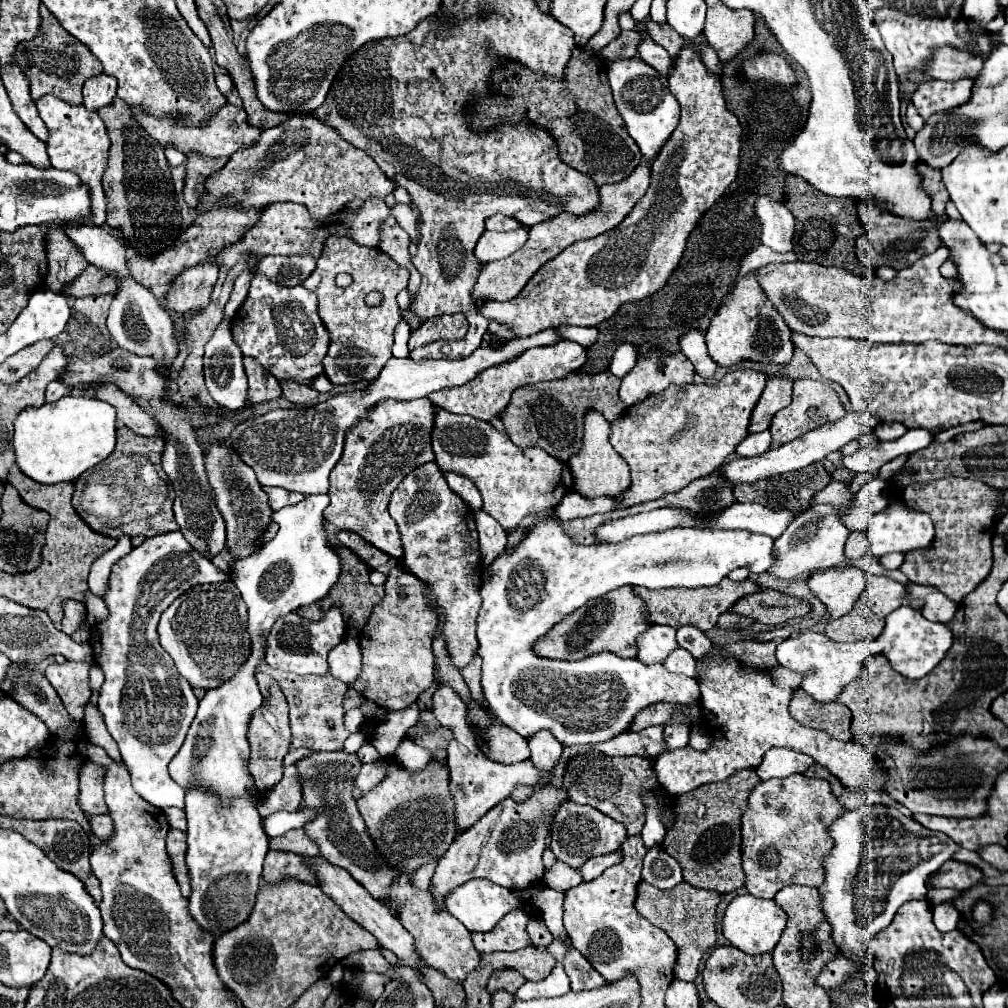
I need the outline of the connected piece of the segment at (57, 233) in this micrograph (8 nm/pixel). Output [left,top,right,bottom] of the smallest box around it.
[45,222,89,294]

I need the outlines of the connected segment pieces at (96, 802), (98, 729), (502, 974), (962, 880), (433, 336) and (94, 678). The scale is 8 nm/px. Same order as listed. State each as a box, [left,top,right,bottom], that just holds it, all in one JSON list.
[[79,762,109,816],[85,704,121,764],[487,970,527,994],[929,860,983,890],[409,314,469,350],[89,664,104,705]]

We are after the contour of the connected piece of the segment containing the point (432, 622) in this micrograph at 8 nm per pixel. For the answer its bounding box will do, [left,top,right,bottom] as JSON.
[351,568,437,710]

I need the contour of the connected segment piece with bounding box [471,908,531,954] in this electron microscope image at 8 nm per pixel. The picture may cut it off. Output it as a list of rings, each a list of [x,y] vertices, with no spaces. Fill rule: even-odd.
[[[511,910],[501,918],[501,922],[491,930],[491,932],[481,932],[481,934],[471,934],[473,944],[477,952],[487,954],[487,952],[513,952],[513,948],[527,948],[531,944],[529,934],[527,934],[527,922],[529,914],[523,910]]]

